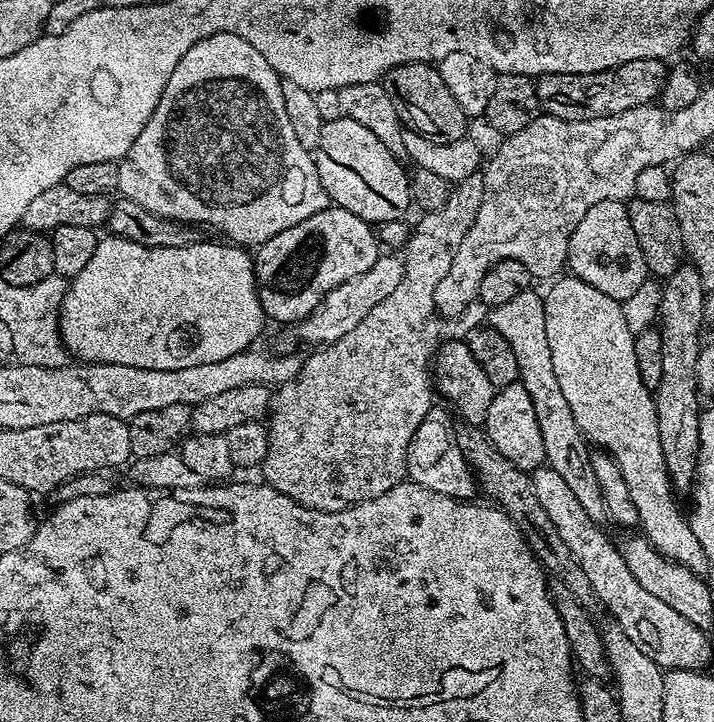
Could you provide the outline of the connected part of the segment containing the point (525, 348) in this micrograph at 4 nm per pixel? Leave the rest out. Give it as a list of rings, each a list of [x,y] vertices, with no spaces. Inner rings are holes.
[[[529,290],[510,298],[510,302],[502,302],[502,306],[491,309],[487,313],[487,323],[506,342],[510,342],[510,350],[514,350],[514,358],[518,358],[520,367],[519,383],[526,386],[526,394],[530,394],[530,402],[534,402],[534,415],[538,417],[538,427],[542,430],[542,446],[546,446],[544,455],[547,467],[558,470],[570,490],[578,497],[578,502],[586,509],[586,514],[597,522],[605,519],[604,499],[592,469],[592,456],[588,452],[589,445],[581,432],[578,422],[574,422],[574,414],[570,414],[570,406],[558,387],[558,377],[554,375],[554,362],[550,359],[550,342],[546,338],[546,314],[544,313],[544,296]]]

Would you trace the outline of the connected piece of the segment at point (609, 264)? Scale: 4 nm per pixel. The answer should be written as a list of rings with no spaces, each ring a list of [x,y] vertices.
[[[625,201],[598,202],[598,206],[590,206],[590,210],[586,210],[586,218],[578,222],[570,238],[566,268],[571,275],[615,300],[623,302],[637,293],[638,288],[649,279],[650,273],[642,258],[642,250],[638,250],[638,238],[634,238],[634,226],[630,226]]]

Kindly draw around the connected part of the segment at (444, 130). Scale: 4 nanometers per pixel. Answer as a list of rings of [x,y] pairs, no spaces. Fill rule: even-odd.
[[[432,64],[394,66],[382,77],[382,83],[386,94],[390,94],[390,102],[394,102],[394,110],[398,110],[400,123],[411,131],[438,144],[458,142],[469,135],[470,118],[458,106],[446,82],[442,82],[439,67]]]

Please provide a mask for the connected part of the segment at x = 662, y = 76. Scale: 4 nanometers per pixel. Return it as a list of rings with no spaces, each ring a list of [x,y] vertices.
[[[635,60],[617,68],[594,74],[546,74],[535,77],[538,102],[547,115],[563,120],[589,120],[622,114],[622,110],[634,110],[634,106],[650,104],[660,99],[660,92],[667,81],[669,65],[663,60]]]

